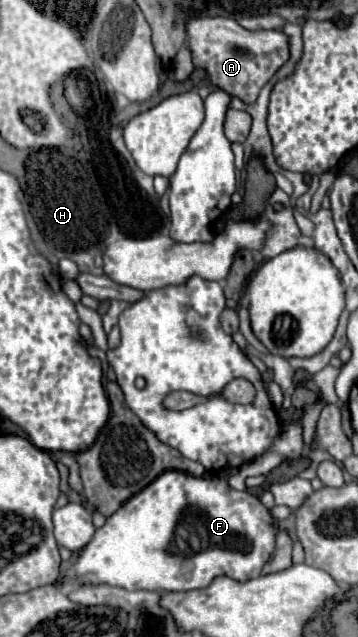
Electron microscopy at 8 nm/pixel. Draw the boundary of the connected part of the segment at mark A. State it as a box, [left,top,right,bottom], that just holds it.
[188,18,290,104]

